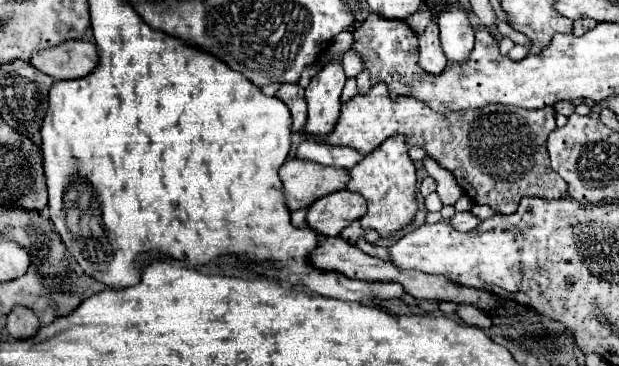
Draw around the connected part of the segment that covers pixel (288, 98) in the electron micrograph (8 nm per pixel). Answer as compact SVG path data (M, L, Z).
M280 85L276 91L276 97L290 109L294 119L294 133L300 133L306 125L306 101L304 101L304 89L300 85Z

